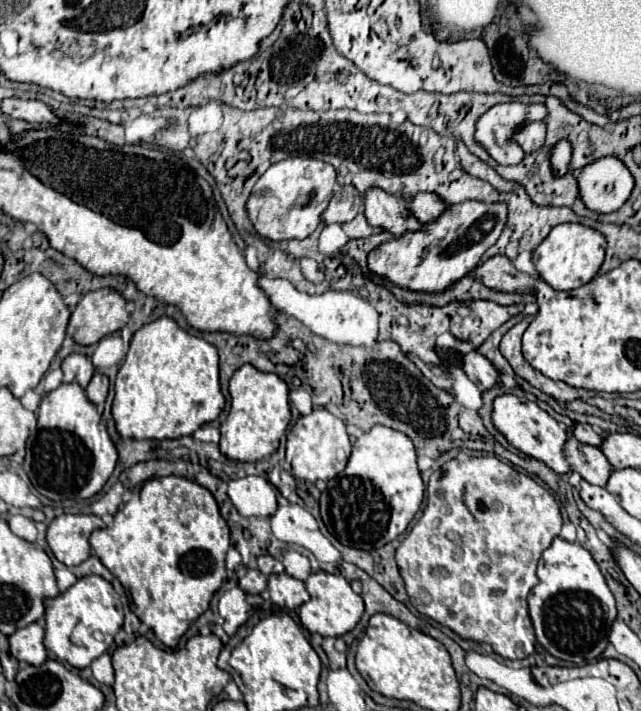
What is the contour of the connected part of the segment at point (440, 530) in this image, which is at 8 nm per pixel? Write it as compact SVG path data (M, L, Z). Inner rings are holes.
M471 457L463 463L453 459L433 471L427 485L427 507L397 547L395 561L411 603L419 613L457 631L465 639L491 643L495 653L505 659L525 659L535 651L535 631L527 613L527 595L537 583L537 561L553 537L559 535L561 525L557 501L529 475L515 471L497 457Z

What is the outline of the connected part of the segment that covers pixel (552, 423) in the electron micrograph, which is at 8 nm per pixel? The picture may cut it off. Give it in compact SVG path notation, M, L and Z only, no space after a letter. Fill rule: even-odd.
M511 393L497 395L493 399L491 419L493 419L493 425L499 429L499 433L515 449L519 449L521 453L525 453L537 461L543 461L547 467L551 467L559 475L569 471L569 463L565 461L565 455L563 455L563 443L567 439L567 431L549 413L545 413L537 403L533 403L529 399L515 397Z

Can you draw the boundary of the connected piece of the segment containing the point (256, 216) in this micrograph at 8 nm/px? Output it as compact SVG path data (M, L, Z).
M293 157L271 165L255 183L247 201L249 219L257 233L273 241L309 237L321 223L321 215L333 197L335 179L335 167L313 157Z

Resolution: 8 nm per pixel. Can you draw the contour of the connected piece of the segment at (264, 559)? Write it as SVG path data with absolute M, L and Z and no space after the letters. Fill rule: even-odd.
M261 555L257 557L257 569L263 573L263 575L271 575L271 573L283 573L283 563L273 559L271 555Z

